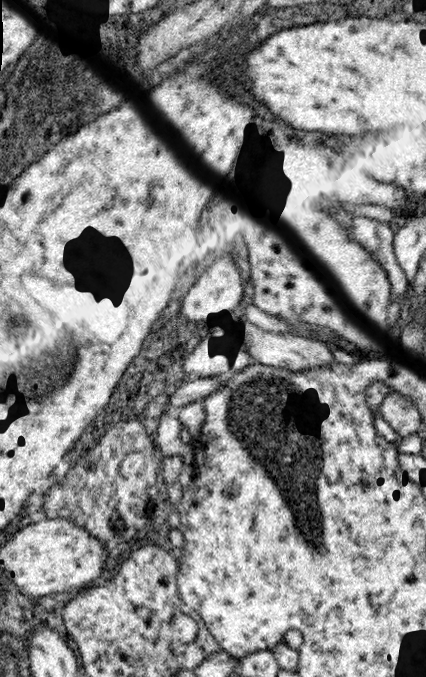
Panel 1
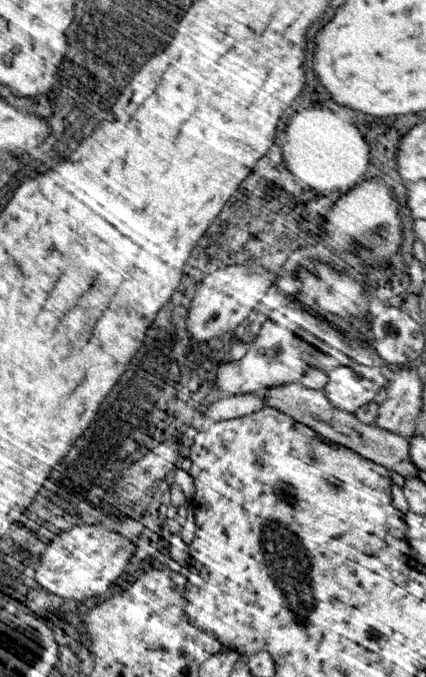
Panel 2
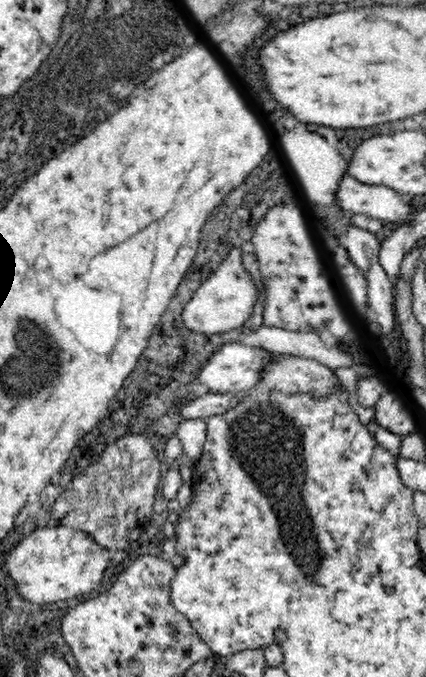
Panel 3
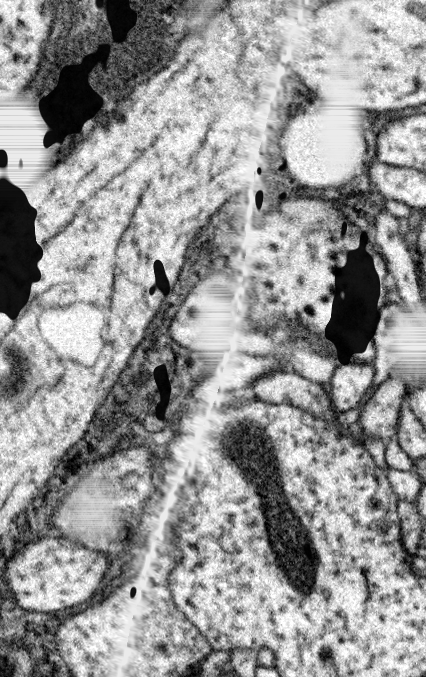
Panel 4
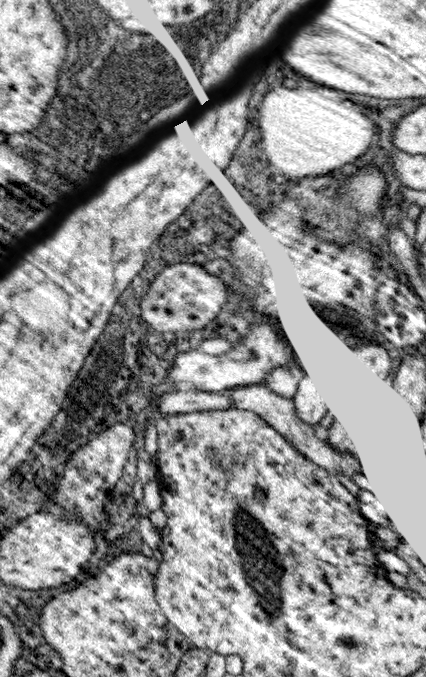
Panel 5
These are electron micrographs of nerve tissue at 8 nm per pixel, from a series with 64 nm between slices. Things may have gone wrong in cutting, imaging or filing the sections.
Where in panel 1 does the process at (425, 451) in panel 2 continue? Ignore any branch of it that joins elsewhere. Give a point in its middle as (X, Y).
(304, 513)

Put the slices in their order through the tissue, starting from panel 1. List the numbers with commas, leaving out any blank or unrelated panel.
1, 3, 4, 5, 2

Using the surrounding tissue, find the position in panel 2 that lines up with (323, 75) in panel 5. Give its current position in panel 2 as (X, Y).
(336, 94)

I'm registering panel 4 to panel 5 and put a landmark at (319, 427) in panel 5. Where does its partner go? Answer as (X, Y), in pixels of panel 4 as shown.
(356, 410)

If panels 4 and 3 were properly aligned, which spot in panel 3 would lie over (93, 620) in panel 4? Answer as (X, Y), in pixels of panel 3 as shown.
(101, 609)

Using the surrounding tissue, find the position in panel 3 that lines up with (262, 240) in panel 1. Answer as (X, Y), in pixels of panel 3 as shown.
(267, 255)

